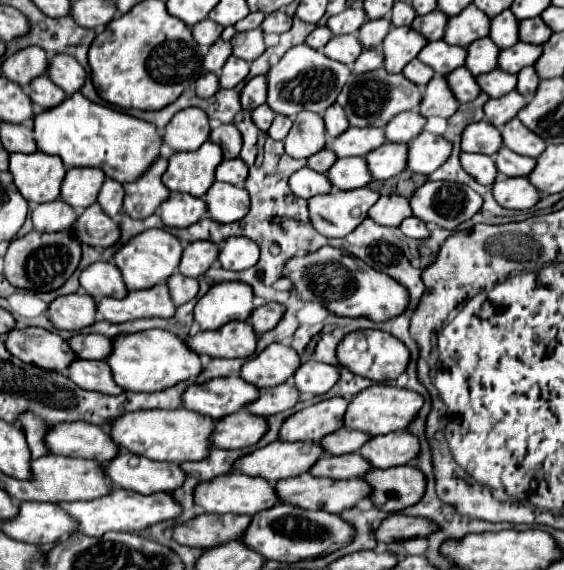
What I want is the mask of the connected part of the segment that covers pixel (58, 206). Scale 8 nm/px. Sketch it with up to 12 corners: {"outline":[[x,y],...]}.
{"outline":[[64,200],[38,204],[32,222],[38,232],[60,232],[76,212]]}

